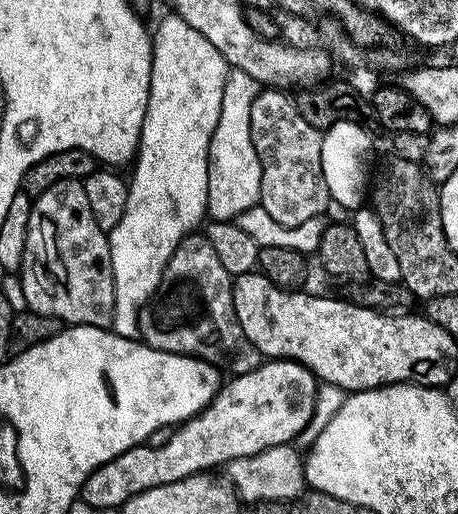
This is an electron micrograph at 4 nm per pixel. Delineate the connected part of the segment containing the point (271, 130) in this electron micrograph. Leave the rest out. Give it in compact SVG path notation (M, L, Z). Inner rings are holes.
M266 88L250 110L250 136L262 166L259 205L286 228L297 228L323 215L331 196L321 166L321 129L312 127L296 108L295 101L279 89Z

